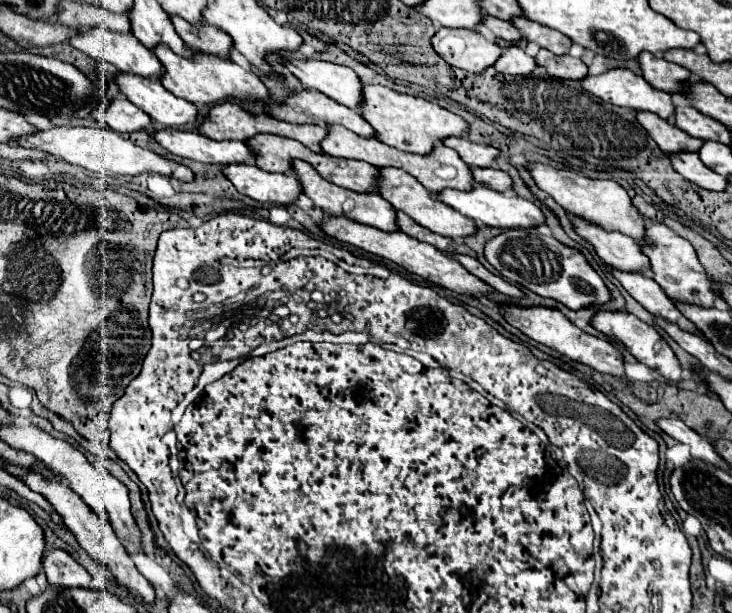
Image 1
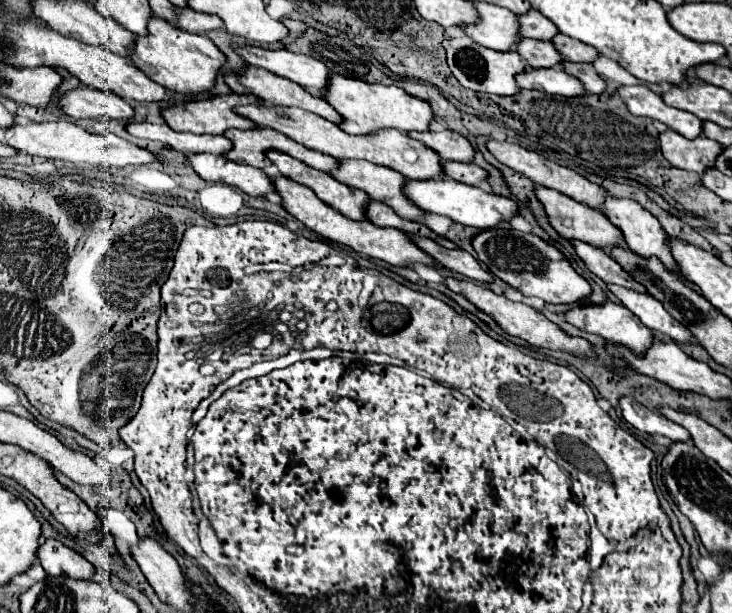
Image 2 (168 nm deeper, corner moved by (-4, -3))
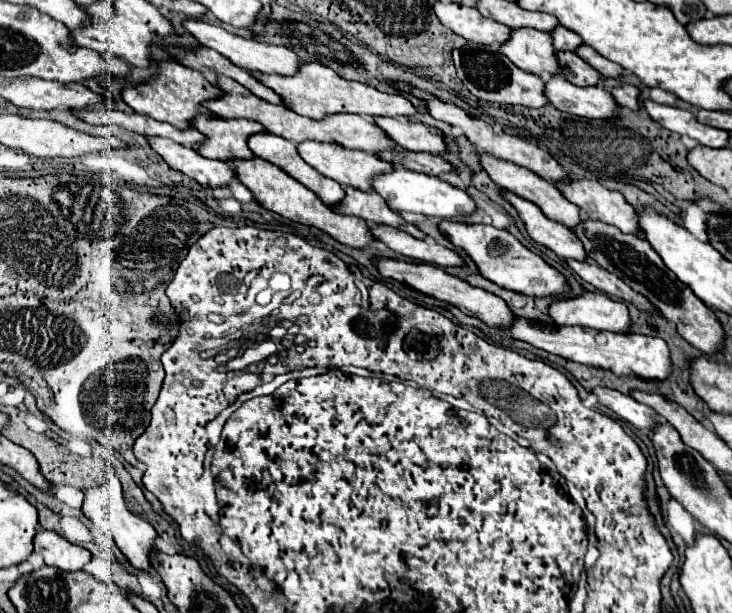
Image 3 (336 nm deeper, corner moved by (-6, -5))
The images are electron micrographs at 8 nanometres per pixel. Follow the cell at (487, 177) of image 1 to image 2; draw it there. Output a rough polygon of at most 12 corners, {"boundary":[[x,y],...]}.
{"boundary":[[442,160],[444,176],[478,186],[486,170],[474,162]]}

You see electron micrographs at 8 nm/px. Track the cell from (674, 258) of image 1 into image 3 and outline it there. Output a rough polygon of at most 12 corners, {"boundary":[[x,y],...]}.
{"boundary":[[596,180],[556,184],[592,220],[646,238],[638,212]]}

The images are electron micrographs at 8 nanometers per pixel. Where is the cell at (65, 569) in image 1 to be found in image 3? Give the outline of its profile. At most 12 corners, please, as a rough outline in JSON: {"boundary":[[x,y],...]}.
{"boundary":[[40,530],[34,550],[46,566],[84,570],[90,552],[50,530]]}

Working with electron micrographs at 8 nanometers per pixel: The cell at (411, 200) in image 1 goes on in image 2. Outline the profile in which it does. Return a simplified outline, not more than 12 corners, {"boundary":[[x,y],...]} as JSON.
{"boundary":[[338,160],[330,176],[388,204],[402,218],[424,214],[404,196],[406,178],[366,160]]}

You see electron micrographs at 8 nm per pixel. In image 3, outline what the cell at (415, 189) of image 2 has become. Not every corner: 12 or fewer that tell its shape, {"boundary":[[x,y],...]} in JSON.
{"boundary":[[412,170],[380,174],[374,188],[396,212],[472,216],[466,190]]}

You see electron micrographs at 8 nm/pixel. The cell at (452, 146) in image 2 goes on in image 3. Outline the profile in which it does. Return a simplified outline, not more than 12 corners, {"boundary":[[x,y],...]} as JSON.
{"boundary":[[374,118],[410,152],[446,154],[444,136],[410,118]]}

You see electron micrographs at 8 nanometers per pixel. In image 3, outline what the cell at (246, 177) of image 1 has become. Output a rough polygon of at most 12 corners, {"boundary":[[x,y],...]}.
{"boundary":[[166,138],[148,142],[168,166],[202,188],[236,180],[228,162],[208,160]]}

